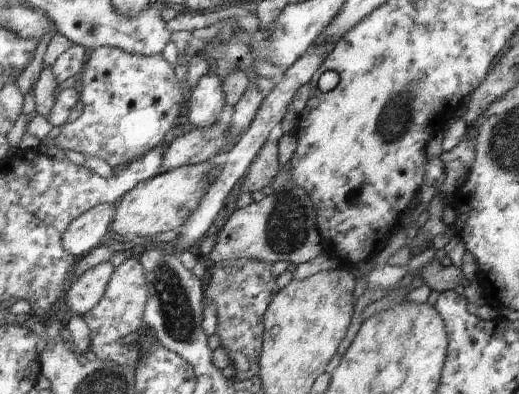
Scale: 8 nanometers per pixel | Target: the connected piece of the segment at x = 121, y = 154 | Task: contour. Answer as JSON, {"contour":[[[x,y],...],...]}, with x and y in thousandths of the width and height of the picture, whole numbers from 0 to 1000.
{"contour":[[[189,122],[173,137],[150,223],[162,284],[146,310],[131,310],[104,355],[116,381],[143,381],[166,401],[189,396],[220,431],[277,401],[304,365],[324,360],[320,340],[343,315],[339,299],[351,294],[355,208],[312,137],[262,142],[235,122]]]}

